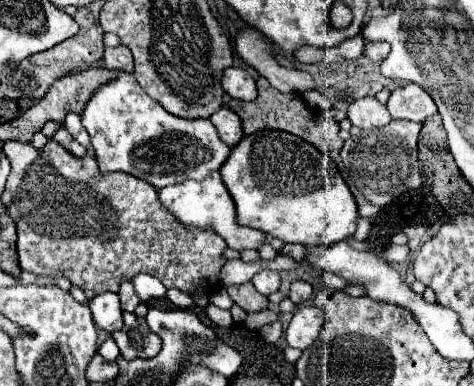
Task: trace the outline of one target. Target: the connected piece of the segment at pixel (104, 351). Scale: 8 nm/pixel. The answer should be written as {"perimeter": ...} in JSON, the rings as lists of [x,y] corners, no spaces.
{"perimeter":[[[111,336],[99,346],[99,350],[97,350],[105,360],[115,360],[117,356],[119,356],[119,348],[117,348],[117,344],[115,344],[115,340],[111,340]]]}

